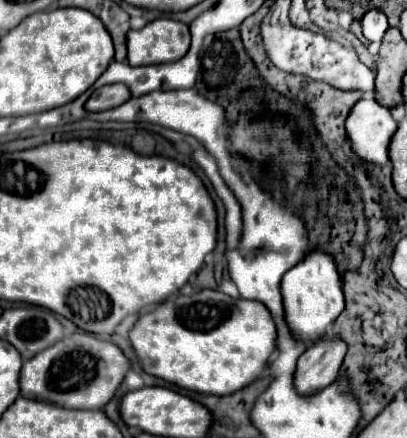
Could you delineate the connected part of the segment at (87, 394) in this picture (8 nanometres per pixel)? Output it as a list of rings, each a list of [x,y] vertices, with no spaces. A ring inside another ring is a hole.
[[[73,333],[23,363],[19,389],[21,397],[47,401],[65,409],[101,409],[115,395],[125,371],[127,357],[117,345],[99,341],[89,333]]]

